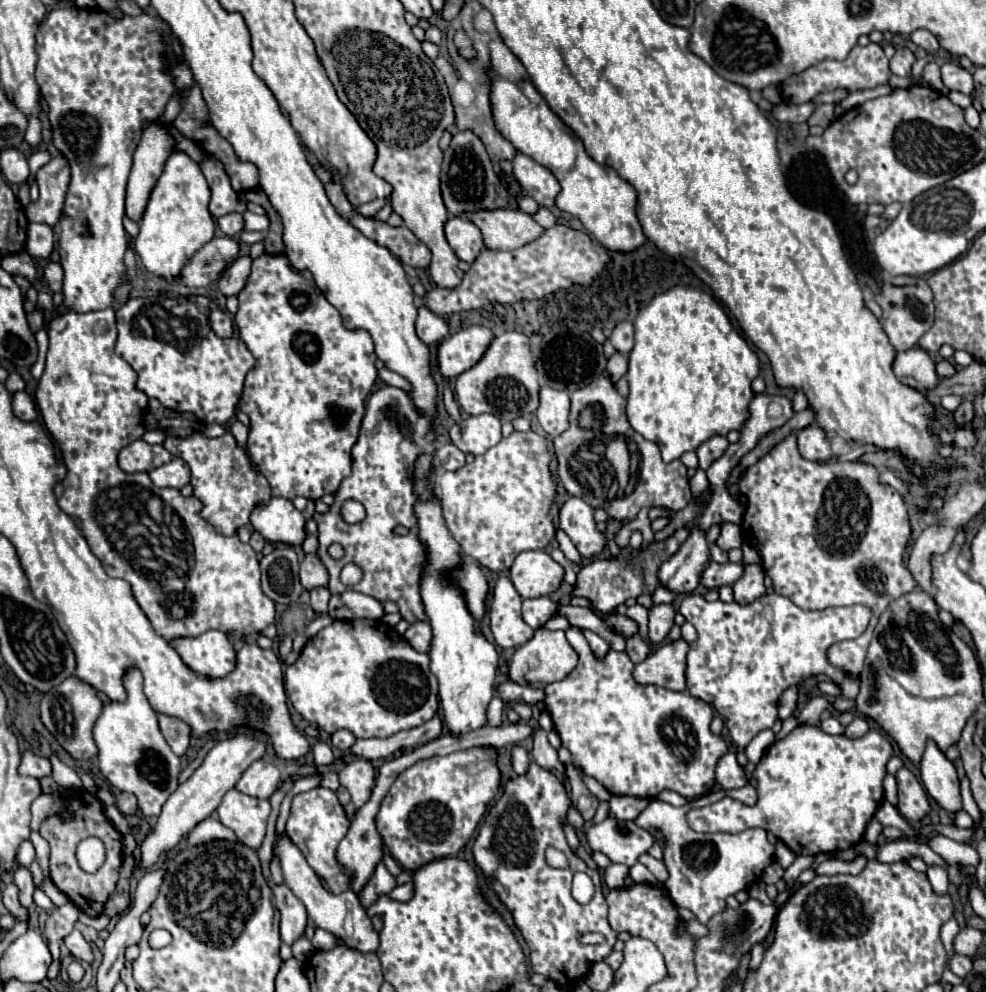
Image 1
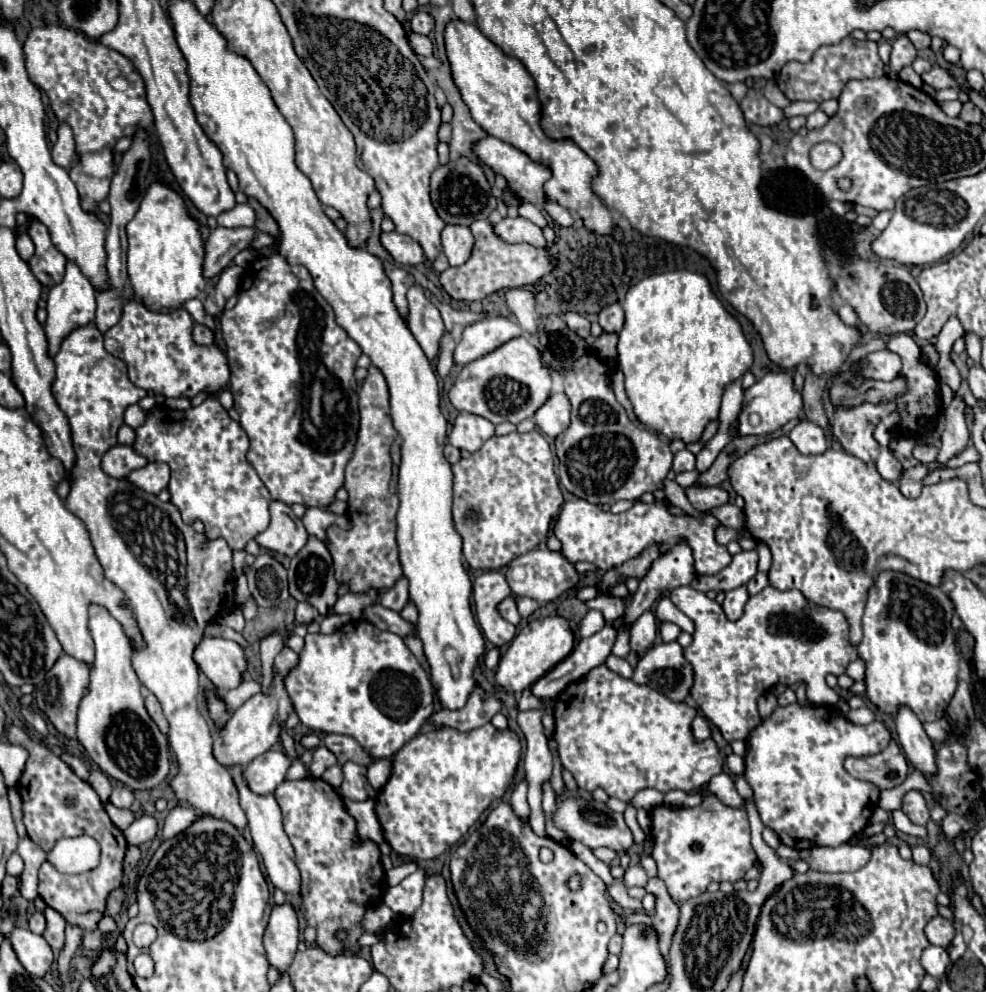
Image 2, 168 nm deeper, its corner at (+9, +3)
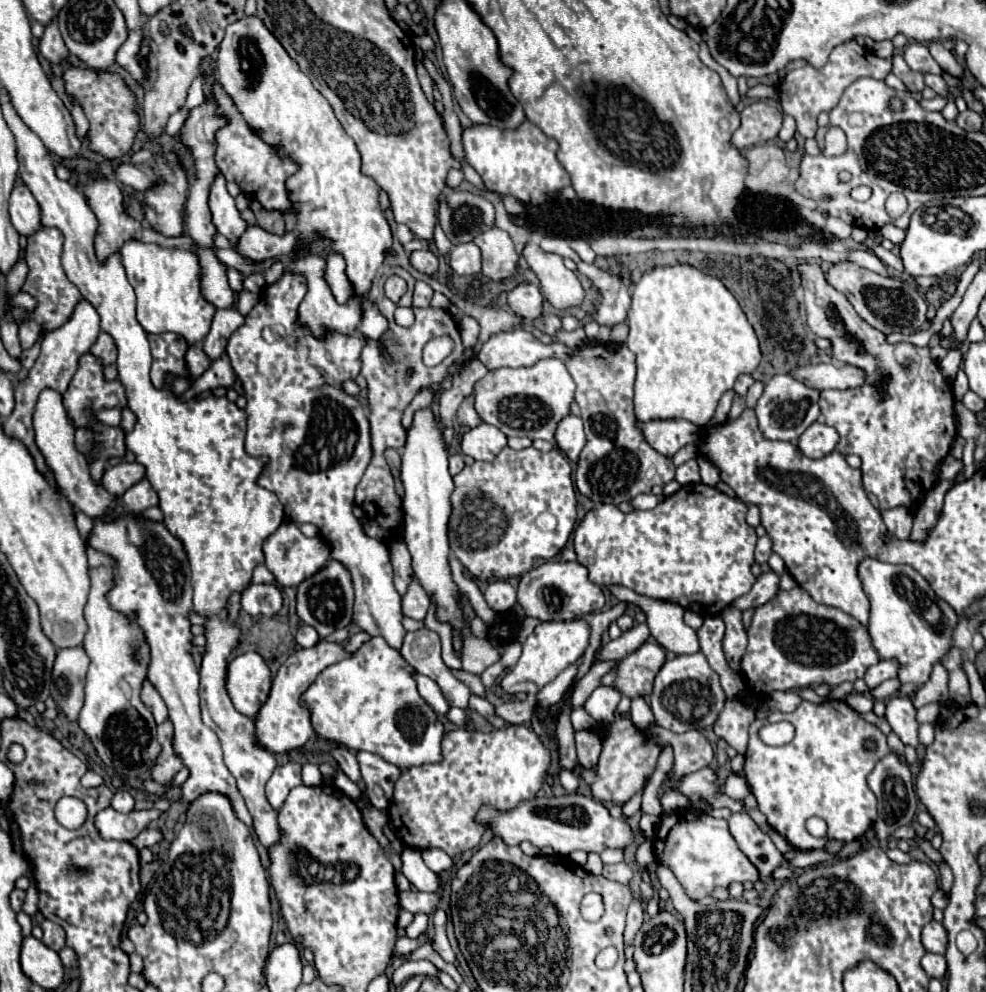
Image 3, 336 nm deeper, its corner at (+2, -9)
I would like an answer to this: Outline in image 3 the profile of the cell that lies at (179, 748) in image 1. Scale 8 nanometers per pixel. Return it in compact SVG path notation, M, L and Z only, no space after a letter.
M145 681L145 683L143 683L141 699L143 699L143 703L147 705L147 709L153 713L155 723L157 723L157 725L161 725L161 723L167 719L167 707L165 707L163 699L159 697L159 693L155 691L155 687L153 687L149 681Z

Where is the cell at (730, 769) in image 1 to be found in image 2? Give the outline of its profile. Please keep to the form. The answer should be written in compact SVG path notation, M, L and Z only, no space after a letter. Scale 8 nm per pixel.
M720 773L720 775L712 777L712 781L708 783L708 791L714 793L728 807L742 807L744 805L744 799L738 795L734 781L728 773Z

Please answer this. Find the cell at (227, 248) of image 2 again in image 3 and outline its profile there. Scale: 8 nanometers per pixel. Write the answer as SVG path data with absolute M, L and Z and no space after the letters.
M259 225L249 227L243 237L239 237L239 241L233 245L233 249L253 261L263 261L263 259L271 259L271 257L287 257L293 249L295 249L295 235L293 233L285 233L283 237L279 235L271 235L267 231L263 231Z

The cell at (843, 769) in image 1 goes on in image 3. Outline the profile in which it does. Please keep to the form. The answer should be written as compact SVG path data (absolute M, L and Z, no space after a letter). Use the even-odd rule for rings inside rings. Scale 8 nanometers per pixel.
M801 701L801 705L793 713L771 711L767 719L755 719L749 729L749 749L745 753L745 779L751 787L751 793L757 799L759 811L767 815L769 825L787 839L793 849L809 851L809 849L823 849L829 841L845 841L851 843L863 837L877 817L877 797L867 787L865 777L871 773L875 763L889 753L887 737L871 723L863 721L857 711L853 711L843 701L825 701L821 705L813 705L809 701ZM775 721L791 721L795 725L795 739L783 747L765 745L759 739L759 729L767 723ZM865 741L873 741L873 747L865 747ZM809 817L821 817L827 823L825 837L809 835L805 821Z

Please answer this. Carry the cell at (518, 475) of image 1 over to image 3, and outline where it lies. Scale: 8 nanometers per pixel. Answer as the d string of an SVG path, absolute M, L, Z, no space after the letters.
M505 447L491 463L481 463L475 461L473 465L465 467L459 475L453 477L455 481L455 491L451 495L451 503L453 503L453 513L449 519L449 543L451 543L451 551L457 555L457 559L469 569L469 573L477 579L509 579L509 577L519 577L525 571L531 571L535 567L535 561L547 561L551 557L555 557L567 543L575 521L577 521L577 499L575 499L575 489L573 489L573 481L571 481L571 467L569 461L563 457L561 451L551 449L549 453L537 451L535 447L527 447L527 449L511 449Z

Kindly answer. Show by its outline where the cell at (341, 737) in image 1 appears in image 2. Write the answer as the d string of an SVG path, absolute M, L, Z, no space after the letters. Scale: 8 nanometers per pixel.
M326 735L324 737L324 745L328 751L332 751L336 755L336 759L340 763L346 763L346 761L354 761L358 765L372 765L372 757L358 745L358 741L354 737L348 737L348 735Z

